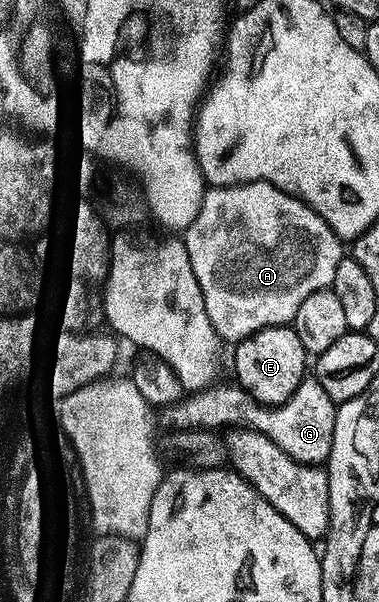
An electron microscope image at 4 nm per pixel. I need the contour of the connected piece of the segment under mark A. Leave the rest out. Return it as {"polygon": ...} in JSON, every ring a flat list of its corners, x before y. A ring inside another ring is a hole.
{"polygon":[[249,181,243,185,231,185,225,190,226,198,222,201,222,210,218,213,218,229,222,232,222,242,218,245,218,257,216,253,216,273,220,278,221,288,226,288,226,321,230,324,230,329,235,333,235,338,250,339,255,334,261,333,263,329,277,329,291,324,290,321,302,309,302,304,309,302,315,293,329,290,333,286,334,280,338,277,338,270,343,264,342,248,344,242,341,237,337,237,332,231,332,227,320,216,311,205,305,201,294,197,290,193,285,193,281,186,273,185,267,181]]}

